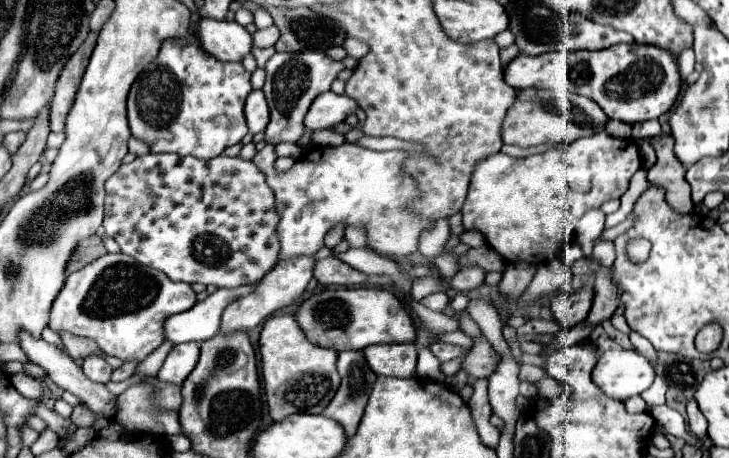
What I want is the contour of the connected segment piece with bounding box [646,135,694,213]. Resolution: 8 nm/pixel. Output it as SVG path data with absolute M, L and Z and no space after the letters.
M660 135L652 139L656 149L656 163L646 169L648 183L654 187L662 187L666 191L666 203L676 213L690 213L692 199L690 199L690 185L686 181L686 167L678 163L678 159L672 155L672 137Z

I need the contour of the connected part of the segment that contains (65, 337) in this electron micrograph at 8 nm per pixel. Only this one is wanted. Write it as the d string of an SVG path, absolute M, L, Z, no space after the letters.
M60 331L58 335L60 335L60 339L62 339L64 349L68 351L68 355L70 355L72 359L84 359L84 357L88 357L88 355L92 355L92 353L102 355L102 351L96 347L96 343L94 343L92 339L84 339L84 337L66 333L66 331Z

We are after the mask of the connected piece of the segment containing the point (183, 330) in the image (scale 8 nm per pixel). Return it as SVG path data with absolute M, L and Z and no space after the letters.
M254 287L218 289L204 301L196 303L184 313L176 313L164 321L164 339L178 345L188 341L202 343L220 331L220 315L226 305L244 297Z

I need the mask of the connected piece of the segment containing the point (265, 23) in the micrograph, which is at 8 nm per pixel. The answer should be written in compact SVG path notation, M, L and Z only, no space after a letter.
M259 8L254 13L254 24L257 29L264 29L273 25L273 19L265 10Z

